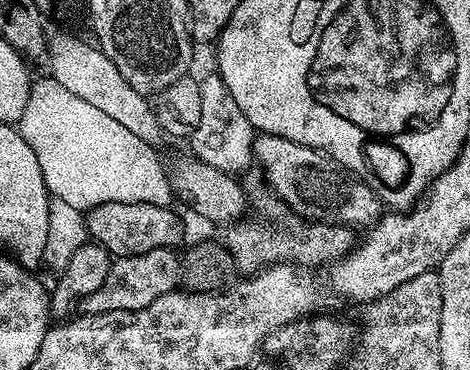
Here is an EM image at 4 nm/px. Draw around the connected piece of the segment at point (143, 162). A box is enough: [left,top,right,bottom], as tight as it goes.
[17,80,169,275]

